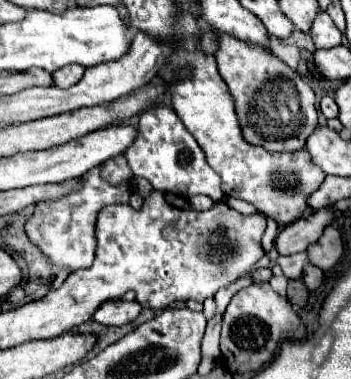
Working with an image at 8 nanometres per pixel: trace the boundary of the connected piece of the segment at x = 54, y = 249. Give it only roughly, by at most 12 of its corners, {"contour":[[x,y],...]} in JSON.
{"contour":[[99,169],[83,189],[35,205],[29,239],[51,265],[93,263],[95,219],[127,203],[131,187],[107,185]]}

